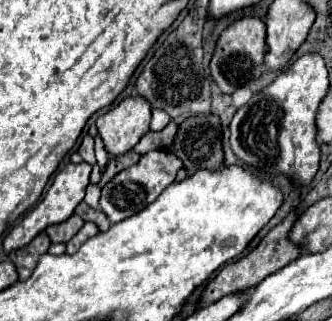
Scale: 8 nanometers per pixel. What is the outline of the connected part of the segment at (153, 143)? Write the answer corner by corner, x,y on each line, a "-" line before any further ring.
173,122
161,132
147,132
145,138
141,138
139,144
135,146
135,152
137,154
147,154
151,150
165,150
165,148
171,146
175,134
177,134
177,124
173,124

